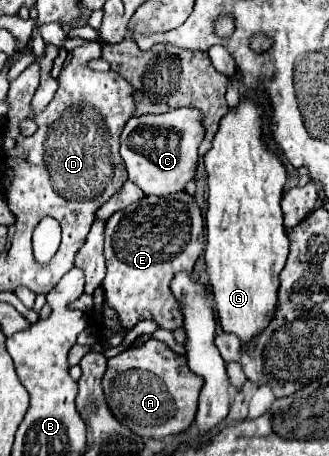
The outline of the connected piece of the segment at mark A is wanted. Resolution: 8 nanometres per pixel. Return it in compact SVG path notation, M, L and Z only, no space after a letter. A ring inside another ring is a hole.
M152 337L142 347L130 347L116 357L110 357L102 377L104 399L112 415L136 435L154 439L178 435L192 425L200 389L202 377L186 367L186 359Z

